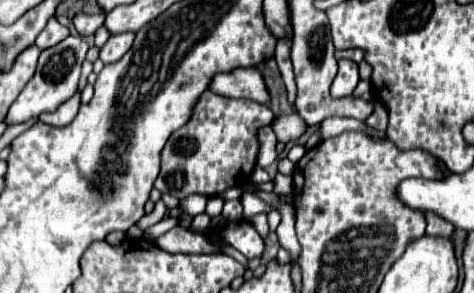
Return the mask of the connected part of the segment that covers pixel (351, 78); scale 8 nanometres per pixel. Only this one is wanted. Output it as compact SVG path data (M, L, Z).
M338 60L338 74L332 82L330 94L332 98L346 98L354 92L356 84L358 84L358 64L350 62L350 60Z

